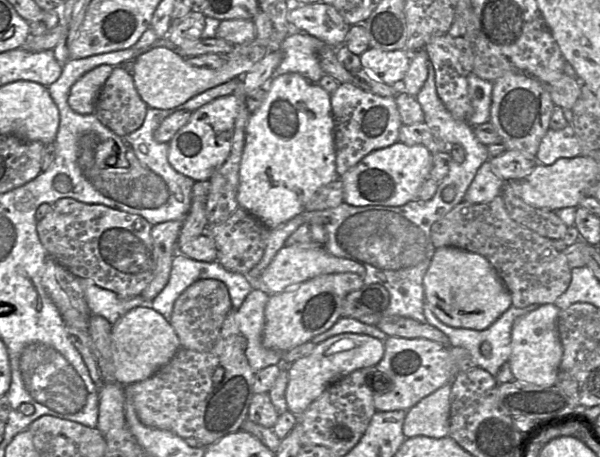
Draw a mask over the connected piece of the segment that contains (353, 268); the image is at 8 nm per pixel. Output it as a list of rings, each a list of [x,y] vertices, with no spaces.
[[[284,245],[262,272],[260,281],[263,289],[261,290],[265,290],[269,294],[278,294],[322,274],[346,272],[355,273],[363,278],[366,269],[356,261],[331,255],[324,247],[300,248]]]

